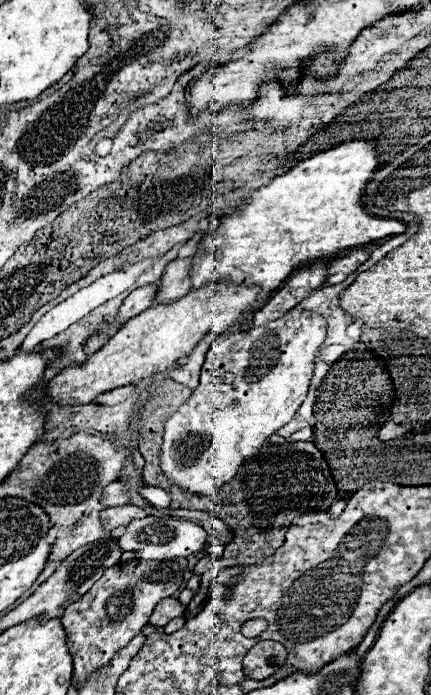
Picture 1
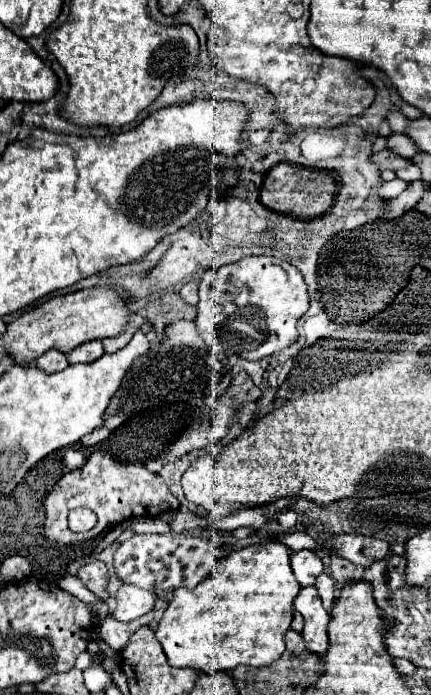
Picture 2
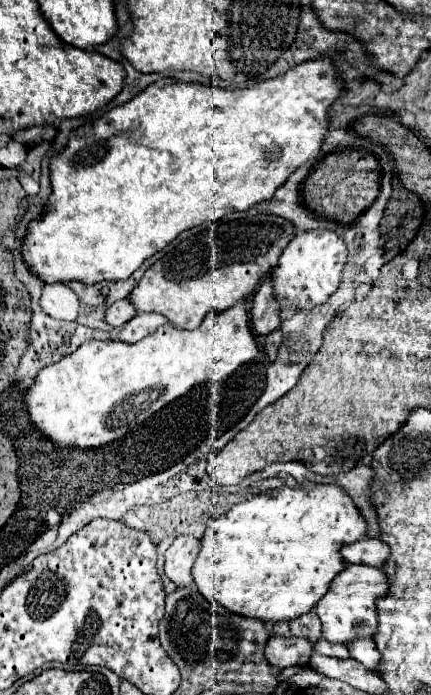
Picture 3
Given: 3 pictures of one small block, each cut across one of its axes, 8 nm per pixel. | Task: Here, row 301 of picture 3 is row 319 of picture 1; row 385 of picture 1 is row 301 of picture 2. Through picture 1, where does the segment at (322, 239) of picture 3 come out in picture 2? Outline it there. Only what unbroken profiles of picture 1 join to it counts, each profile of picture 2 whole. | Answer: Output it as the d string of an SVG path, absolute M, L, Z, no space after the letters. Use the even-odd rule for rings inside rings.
M248 256L202 276L196 328L210 350L260 360L298 340L296 322L308 308L308 286L296 266L274 256Z

